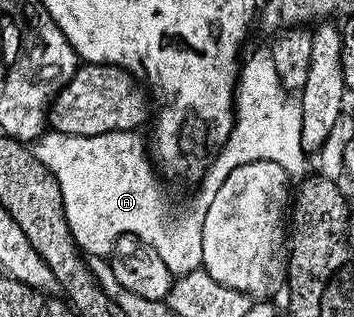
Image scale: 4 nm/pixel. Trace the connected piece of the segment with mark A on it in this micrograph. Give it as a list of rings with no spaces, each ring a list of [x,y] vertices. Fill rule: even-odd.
[[[266,50],[254,53],[247,64],[245,61],[236,90],[236,119],[230,138],[209,161],[201,177],[202,189],[195,194],[194,201],[183,212],[177,212],[170,205],[161,182],[154,177],[156,168],[148,155],[147,141],[145,144],[138,135],[137,131],[132,131],[109,132],[95,136],[69,136],[50,130],[33,141],[34,157],[56,178],[70,233],[87,257],[109,257],[114,251],[114,244],[121,236],[134,236],[143,244],[152,246],[152,250],[156,250],[156,254],[164,258],[164,266],[168,266],[170,272],[181,276],[197,272],[202,268],[202,227],[206,211],[208,206],[212,206],[212,198],[216,198],[216,190],[224,186],[224,178],[228,178],[228,174],[232,174],[236,166],[244,166],[257,160],[271,160],[276,162],[276,166],[284,166],[284,170],[291,178],[301,177],[307,171],[305,168],[308,156],[302,151],[302,105],[297,99],[291,98],[283,88],[280,74],[276,70],[276,62]]]

